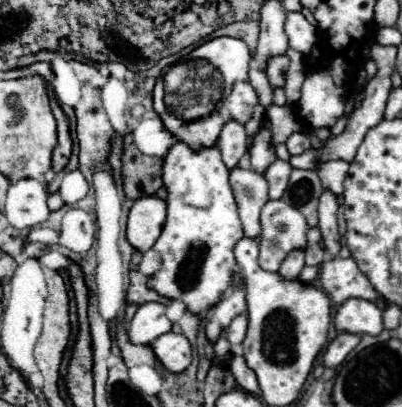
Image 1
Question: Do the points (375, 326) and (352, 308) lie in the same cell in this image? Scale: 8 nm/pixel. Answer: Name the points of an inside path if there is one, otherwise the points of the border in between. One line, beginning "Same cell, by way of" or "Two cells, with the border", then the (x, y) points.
Same cell, by way of (367, 327)

